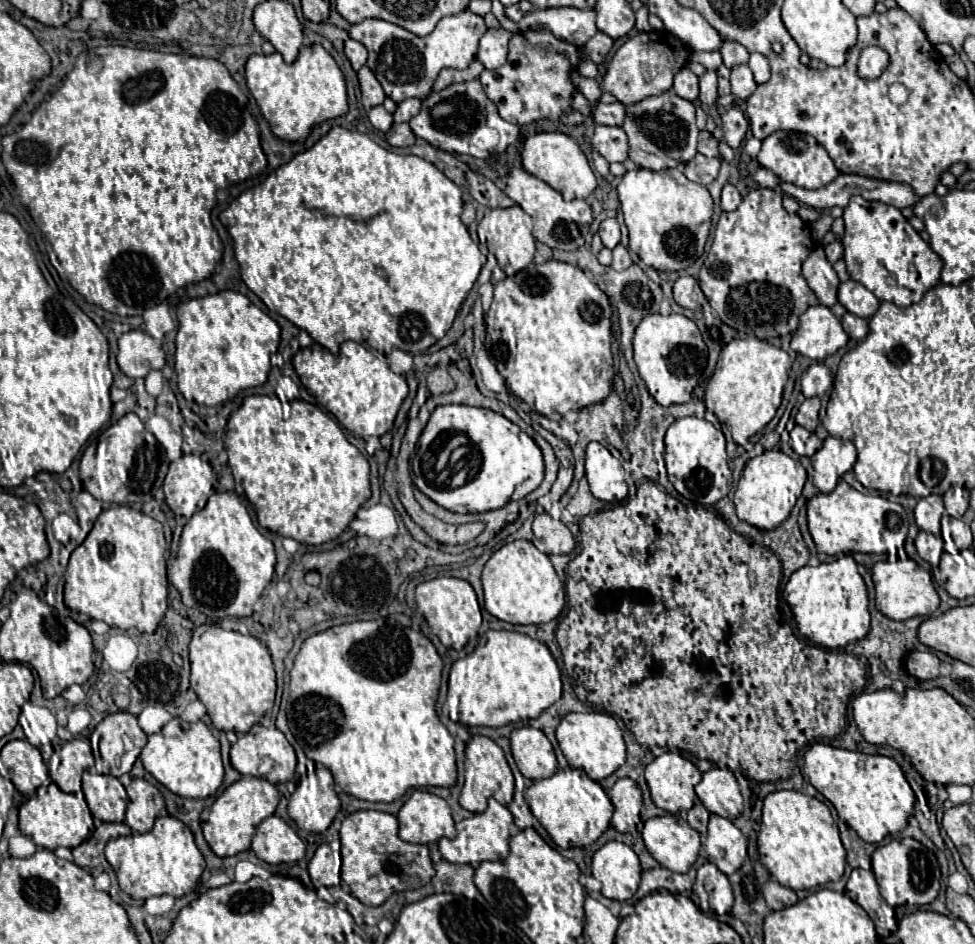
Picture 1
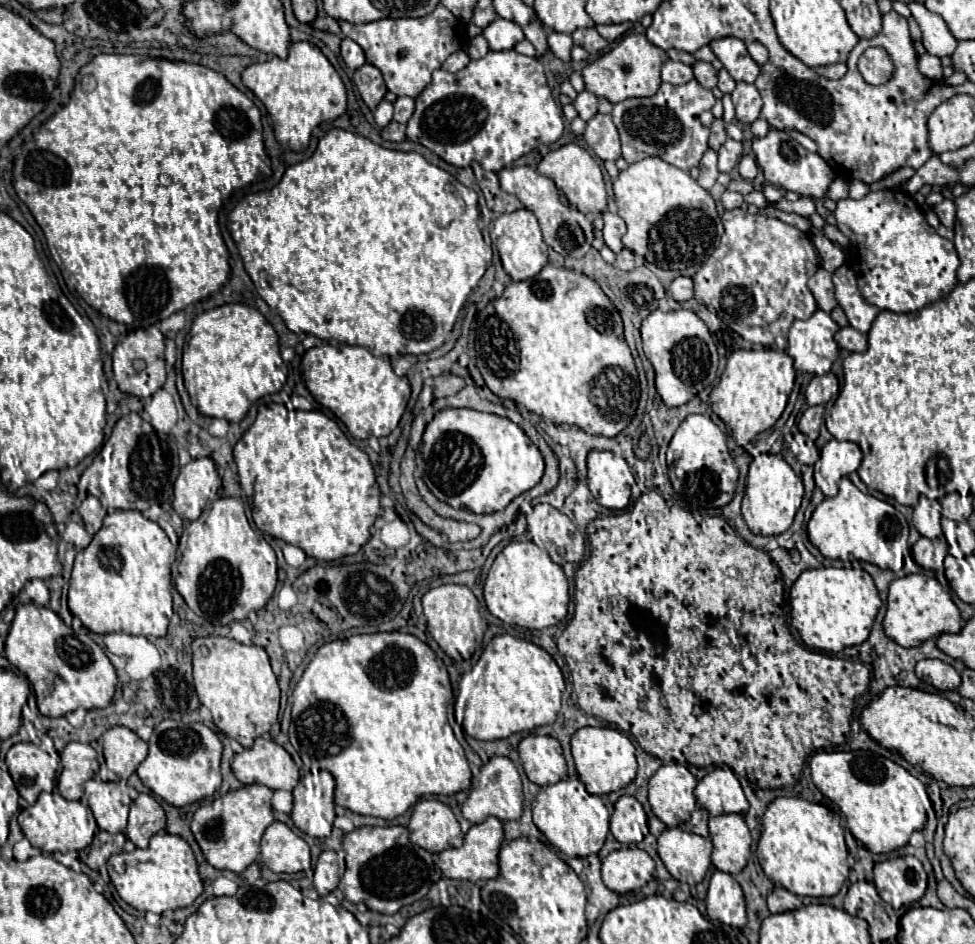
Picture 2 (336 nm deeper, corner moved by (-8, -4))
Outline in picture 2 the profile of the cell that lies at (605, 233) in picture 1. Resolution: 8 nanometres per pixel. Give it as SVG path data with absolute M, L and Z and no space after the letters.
M604 212L604 242L612 252L620 252L622 250L622 236L626 232L626 224L618 214L612 212Z

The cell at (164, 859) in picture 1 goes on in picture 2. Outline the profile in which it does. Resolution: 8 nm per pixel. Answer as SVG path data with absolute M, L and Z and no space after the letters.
M168 832L152 836L146 850L136 848L134 852L120 852L108 860L108 876L118 896L140 912L162 914L166 910L190 906L202 894L202 878L192 848L180 838Z

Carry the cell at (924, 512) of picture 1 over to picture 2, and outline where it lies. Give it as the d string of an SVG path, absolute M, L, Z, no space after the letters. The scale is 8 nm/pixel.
M920 496L918 506L914 508L912 524L924 538L938 538L942 534L940 528L940 502L938 500L928 500L926 496Z

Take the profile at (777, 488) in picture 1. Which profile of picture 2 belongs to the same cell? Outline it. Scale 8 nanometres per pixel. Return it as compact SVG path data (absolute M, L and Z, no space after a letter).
M760 454L750 462L746 494L742 500L742 516L752 534L776 536L792 526L802 496L804 496L802 478L784 462L784 458L774 454Z

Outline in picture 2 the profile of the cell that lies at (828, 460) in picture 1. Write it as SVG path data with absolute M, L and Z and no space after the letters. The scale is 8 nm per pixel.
M830 440L820 450L820 458L814 464L814 480L816 486L824 492L824 496L838 494L838 482L842 476L856 472L862 462L860 446L854 442Z

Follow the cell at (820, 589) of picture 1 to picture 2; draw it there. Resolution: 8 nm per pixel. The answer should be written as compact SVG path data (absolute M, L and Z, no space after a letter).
M816 568L816 570L804 570L798 580L794 582L790 590L790 622L798 630L800 638L804 640L806 646L822 650L822 652L840 652L848 646L862 644L866 636L870 634L872 622L882 606L882 600L878 596L878 590L870 578L868 572L864 570L854 570L854 568Z

